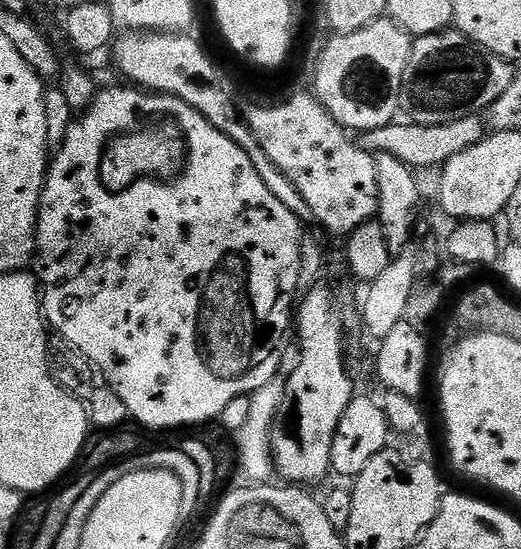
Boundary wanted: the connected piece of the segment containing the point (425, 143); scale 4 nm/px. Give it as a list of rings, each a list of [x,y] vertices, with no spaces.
[[[474,115],[463,116],[445,124],[422,124],[419,122],[400,124],[401,122],[393,122],[378,130],[363,133],[362,146],[367,152],[373,154],[377,152],[390,154],[394,158],[398,158],[398,162],[407,164],[413,170],[436,167],[439,169],[447,164],[450,158],[454,158],[454,154],[462,154],[462,150],[466,150],[484,139],[486,129],[484,129],[484,124],[480,119],[479,115]]]

